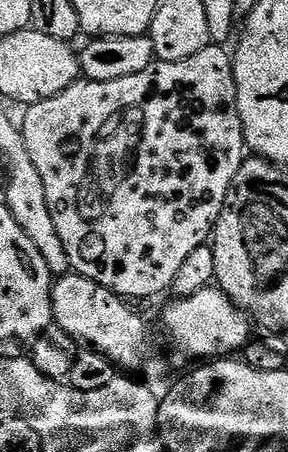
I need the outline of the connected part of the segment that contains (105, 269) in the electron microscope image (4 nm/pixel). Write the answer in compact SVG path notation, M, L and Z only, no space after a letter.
M211 44L203 48L203 52L195 52L195 56L187 56L187 60L154 60L147 68L143 68L143 72L135 72L135 76L123 76L123 80L78 80L63 88L63 92L24 107L25 119L20 119L19 125L23 140L27 144L27 156L31 156L31 164L35 164L35 172L39 172L43 180L43 188L47 191L47 208L51 208L51 220L55 220L59 240L63 240L63 248L67 248L67 260L72 273L87 276L87 280L103 284L103 288L126 300L153 298L164 290L168 291L179 267L187 261L187 256L191 256L195 248L210 241L213 226L223 212L227 192L239 168L247 161L245 133L239 116L237 85L233 75L233 55L225 49L224 45Z

